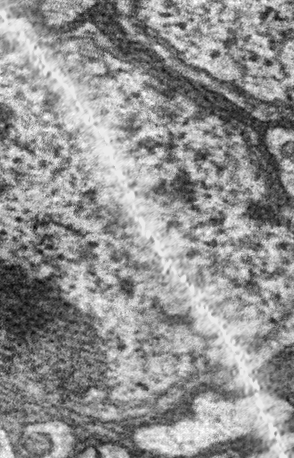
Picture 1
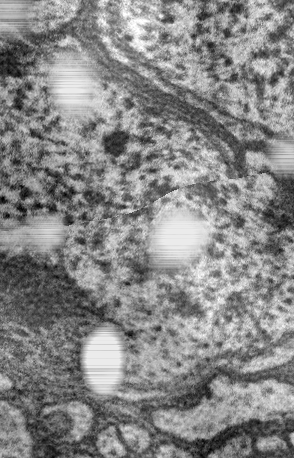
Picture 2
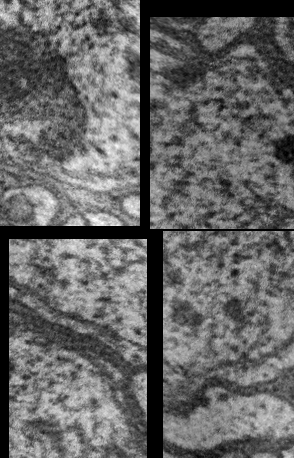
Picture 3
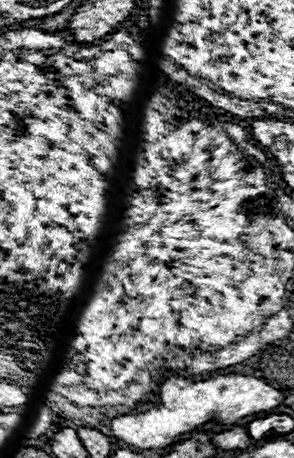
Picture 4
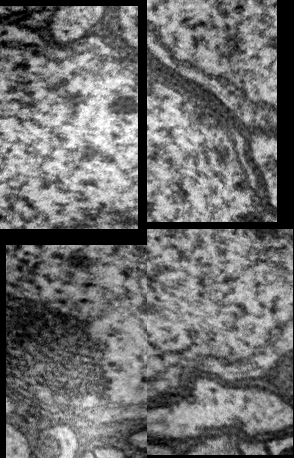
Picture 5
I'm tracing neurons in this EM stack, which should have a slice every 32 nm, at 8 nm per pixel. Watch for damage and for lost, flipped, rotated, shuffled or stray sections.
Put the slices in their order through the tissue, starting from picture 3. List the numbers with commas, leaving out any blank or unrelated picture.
3, 2, 1, 4, 5

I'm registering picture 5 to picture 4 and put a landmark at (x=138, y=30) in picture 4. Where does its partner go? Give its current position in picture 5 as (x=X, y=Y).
(x=107, y=32)

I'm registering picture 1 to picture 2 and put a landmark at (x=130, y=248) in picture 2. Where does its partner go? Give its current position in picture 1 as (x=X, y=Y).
(x=119, y=259)

